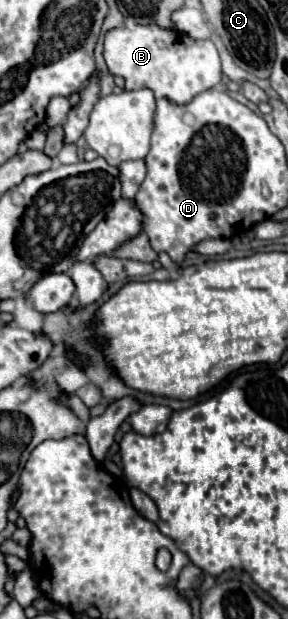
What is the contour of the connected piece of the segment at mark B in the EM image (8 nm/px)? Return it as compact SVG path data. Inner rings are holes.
M156 24L116 28L104 40L106 66L114 76L126 80L126 90L150 88L156 98L168 98L174 104L188 104L194 96L220 84L220 56L210 40L192 40L176 30L164 30Z

